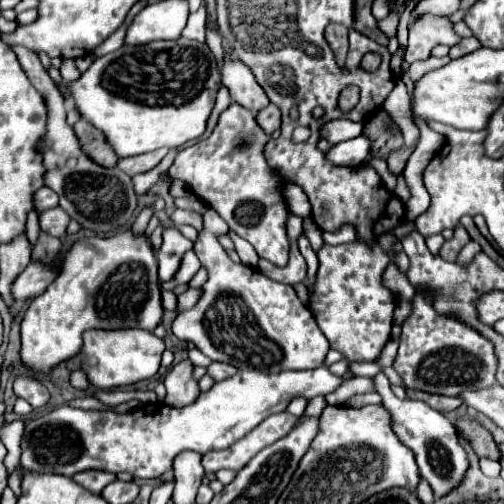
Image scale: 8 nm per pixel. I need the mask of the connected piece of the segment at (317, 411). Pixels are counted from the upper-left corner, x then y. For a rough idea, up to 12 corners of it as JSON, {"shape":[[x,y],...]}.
{"shape":[[325,397],[309,401],[305,415],[319,417],[327,407]]}

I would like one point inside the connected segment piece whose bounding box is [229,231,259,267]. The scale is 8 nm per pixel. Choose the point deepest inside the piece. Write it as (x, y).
(248, 255)

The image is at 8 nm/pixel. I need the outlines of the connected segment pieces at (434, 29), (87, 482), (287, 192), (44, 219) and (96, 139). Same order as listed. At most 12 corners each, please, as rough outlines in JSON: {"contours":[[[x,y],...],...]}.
{"contours":[[[425,15],[409,25],[405,61],[431,57],[435,45],[453,47],[461,37],[453,21]],[[83,471],[73,479],[89,491],[101,493],[117,479],[107,471]],[[287,183],[283,195],[291,213],[311,217],[309,197],[299,185]],[[61,207],[41,213],[39,225],[53,237],[63,237],[69,215]],[[85,119],[73,129],[83,151],[103,167],[115,167],[119,157],[99,129]]]}

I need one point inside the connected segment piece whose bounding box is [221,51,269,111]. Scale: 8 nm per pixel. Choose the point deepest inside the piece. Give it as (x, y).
(241, 83)

